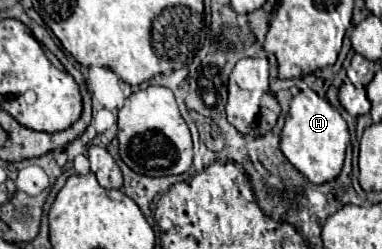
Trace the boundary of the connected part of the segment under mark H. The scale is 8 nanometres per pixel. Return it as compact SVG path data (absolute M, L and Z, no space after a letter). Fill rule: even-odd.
M305 88L293 96L285 126L281 130L281 152L309 182L323 184L337 178L343 168L347 144L347 122L341 118L337 108L333 108L325 98L319 98L311 88Z

